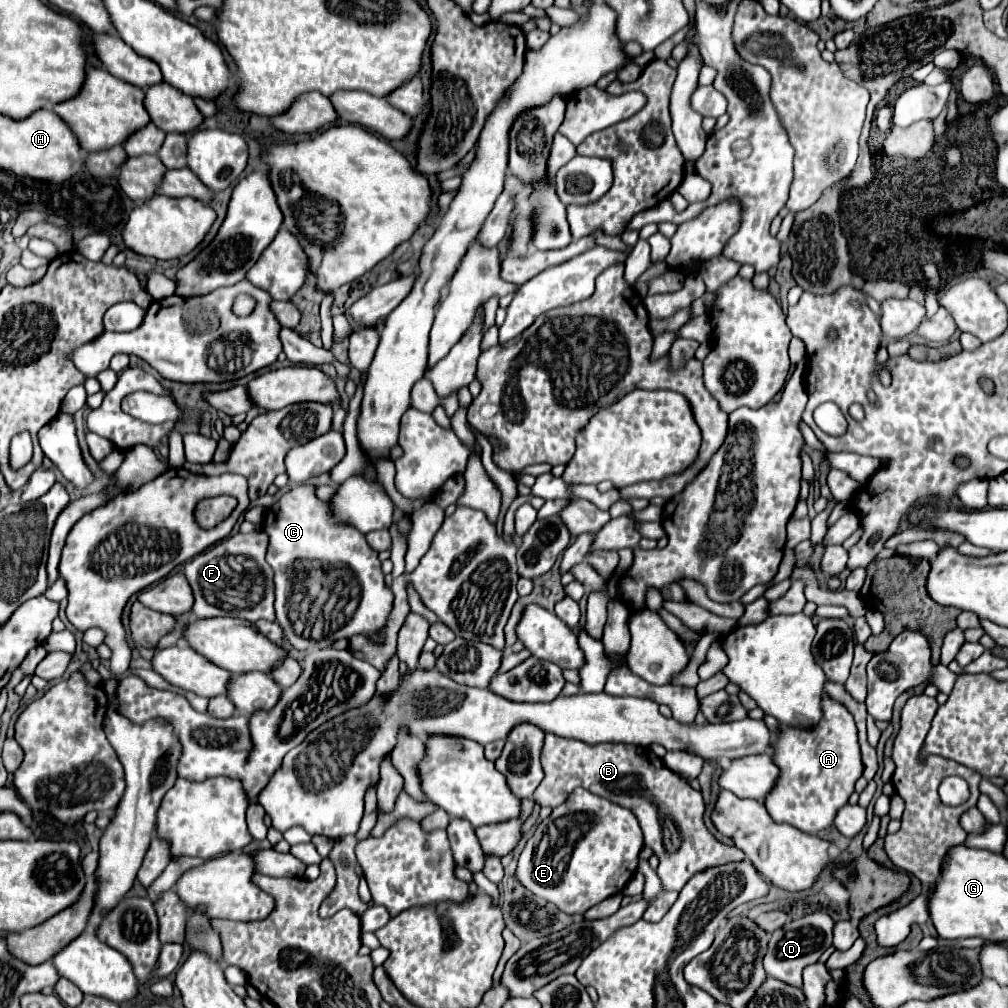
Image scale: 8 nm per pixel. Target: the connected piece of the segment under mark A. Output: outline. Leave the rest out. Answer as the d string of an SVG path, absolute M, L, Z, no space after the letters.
M826 693L826 697L822 697L822 721L818 721L814 729L780 725L780 733L776 739L772 739L770 749L772 761L782 773L778 785L774 785L770 795L764 799L770 817L776 823L790 823L796 829L812 835L828 829L836 811L848 803L854 783L864 771L856 725L848 709L830 699Z

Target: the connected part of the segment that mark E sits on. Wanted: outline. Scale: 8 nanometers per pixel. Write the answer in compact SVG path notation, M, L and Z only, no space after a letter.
M574 789L574 793L558 807L552 809L550 817L540 821L534 835L526 841L518 867L516 867L516 881L524 885L536 897L542 897L554 903L564 913L586 913L590 907L598 905L600 901L620 893L624 885L632 879L638 867L638 853L642 849L642 829L634 813L630 809L620 807L604 797L598 797L586 789Z

